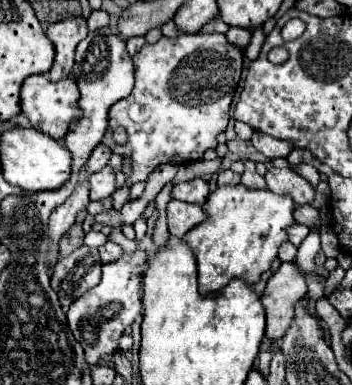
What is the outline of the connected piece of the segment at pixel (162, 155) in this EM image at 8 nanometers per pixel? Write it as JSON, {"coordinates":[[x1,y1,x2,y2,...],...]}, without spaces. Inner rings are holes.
{"coordinates":[[180,33,178,37,162,37,154,45,144,45,134,57,136,69,136,85,132,93,112,105,110,109,110,127,104,135,104,145,108,145,114,153,132,157,132,175,130,185,144,181,148,173,152,173,162,163,186,163,202,159,206,149,216,147,216,135,222,133,230,119,230,103,236,91,236,83,242,75,242,59,244,51,232,43,228,43,226,35,220,33],[116,127,124,127,128,133,128,141,118,145,112,139]]}

